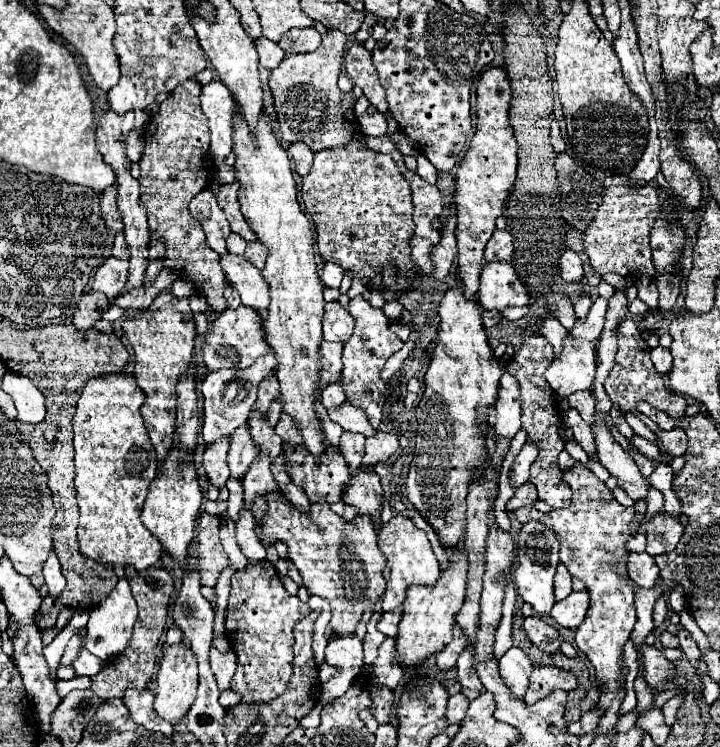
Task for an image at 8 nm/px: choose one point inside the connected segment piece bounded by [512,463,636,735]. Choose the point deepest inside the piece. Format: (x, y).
(592, 532)

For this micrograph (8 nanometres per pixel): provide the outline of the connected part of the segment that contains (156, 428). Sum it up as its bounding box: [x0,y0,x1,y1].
[122,291,194,465]

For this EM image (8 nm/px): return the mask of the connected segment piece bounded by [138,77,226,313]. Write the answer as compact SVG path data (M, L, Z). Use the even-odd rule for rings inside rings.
M190 77L188 81L180 83L170 95L168 99L160 105L160 111L150 119L148 127L146 127L146 145L144 145L144 153L140 159L140 197L142 197L142 205L146 207L148 213L148 225L152 233L158 233L166 245L166 261L164 265L172 267L178 275L186 277L186 279L198 279L196 287L200 289L200 293L206 297L208 305L216 311L222 313L226 309L226 299L224 299L224 289L226 289L226 277L222 273L220 267L220 255L214 253L210 249L210 245L206 243L202 225L198 225L198 221L194 221L194 217L190 217L188 205L190 201L213 180L214 164L210 155L210 129L208 129L208 121L206 115L202 113L200 107L200 91L202 85Z

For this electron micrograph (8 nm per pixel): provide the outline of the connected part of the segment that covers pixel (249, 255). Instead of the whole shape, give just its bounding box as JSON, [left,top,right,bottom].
[244,241,268,269]

